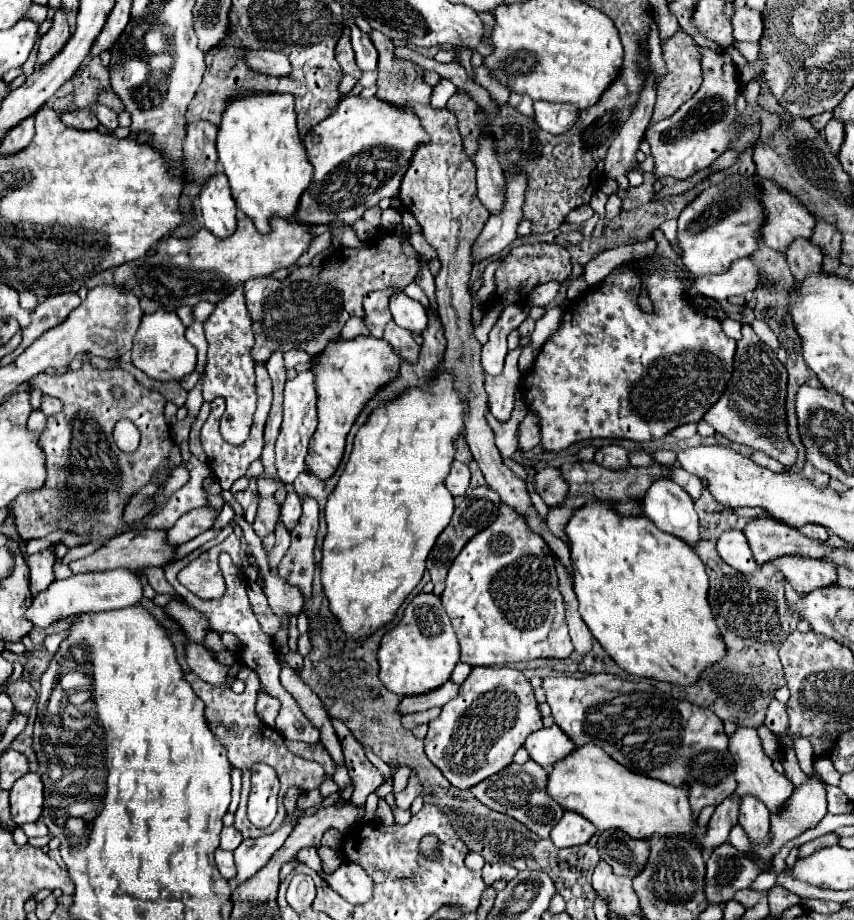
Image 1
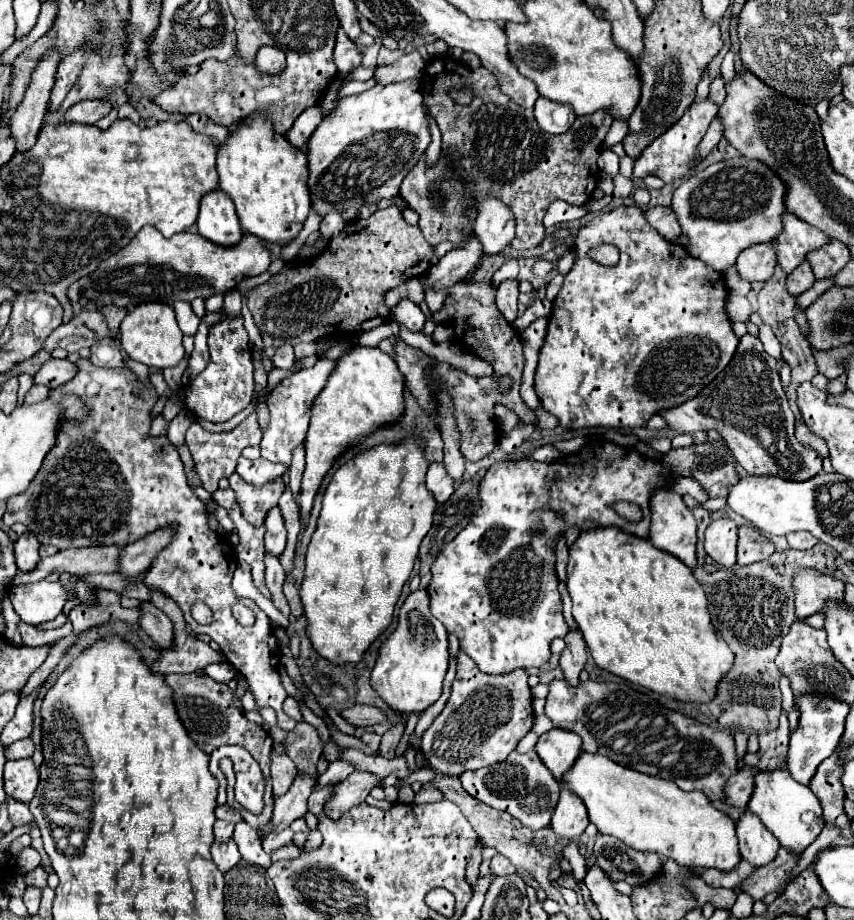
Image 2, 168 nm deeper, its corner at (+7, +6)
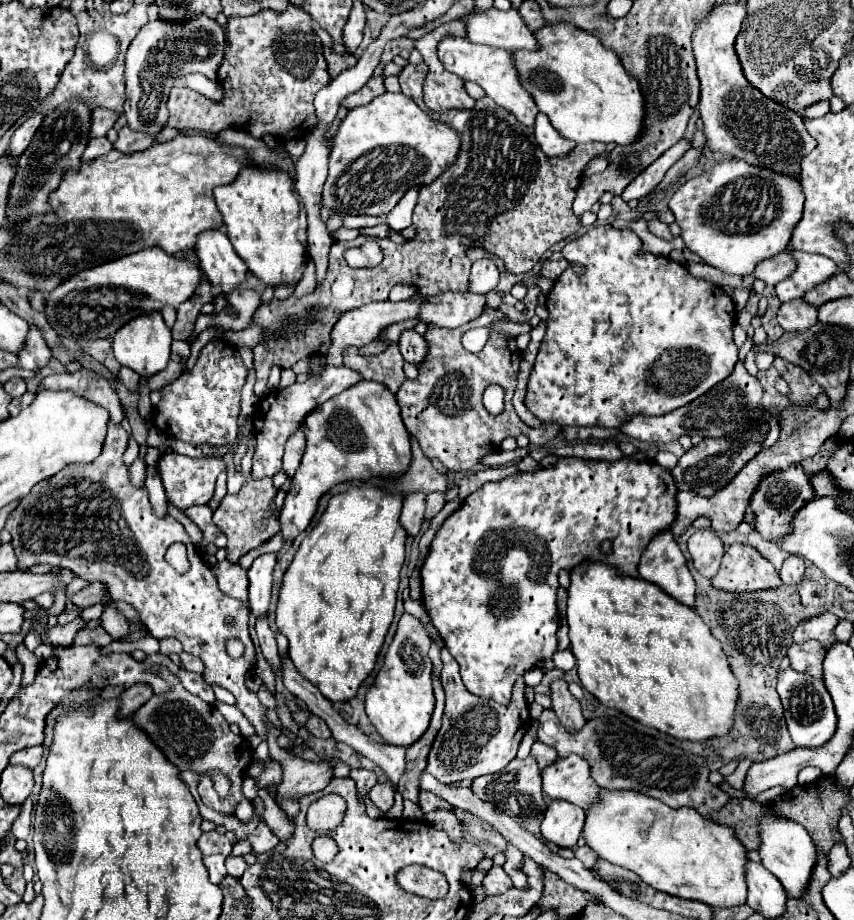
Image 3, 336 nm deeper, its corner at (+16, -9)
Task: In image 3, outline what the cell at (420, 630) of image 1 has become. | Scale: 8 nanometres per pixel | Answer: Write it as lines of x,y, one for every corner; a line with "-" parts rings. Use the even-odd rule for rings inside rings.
404,612
398,622
396,636
384,656
384,664
364,698
370,722
388,744
410,746
426,732
430,724
430,716
434,710
432,662
428,658
430,644
432,642
424,632
420,620

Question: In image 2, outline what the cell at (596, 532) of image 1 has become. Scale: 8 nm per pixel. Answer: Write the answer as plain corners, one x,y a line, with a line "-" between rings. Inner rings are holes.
659,489
651,497
649,541
623,533
615,527
581,533
569,551
571,567
567,589
573,599
573,617
597,667
675,701
709,703
717,695
721,677
733,667
733,653
725,645
723,637
713,629
705,591
691,573
697,565
697,523
679,493

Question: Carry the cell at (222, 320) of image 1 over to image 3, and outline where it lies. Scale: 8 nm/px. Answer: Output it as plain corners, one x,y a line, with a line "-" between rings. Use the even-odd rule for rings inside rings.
222,340
208,342
200,350
194,368
182,374
180,380
164,388
164,398
156,406
152,422
156,420
158,432
190,444
224,446
234,442
238,434
240,392
246,382
246,368
240,356
236,356
236,350

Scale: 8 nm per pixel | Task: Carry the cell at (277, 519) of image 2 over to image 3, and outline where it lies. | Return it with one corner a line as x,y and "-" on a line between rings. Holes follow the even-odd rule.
262,554
254,560
252,568
248,570
248,578
250,578
248,598
250,598
250,610
254,612
254,616
262,616
268,612
274,566
276,566
276,554

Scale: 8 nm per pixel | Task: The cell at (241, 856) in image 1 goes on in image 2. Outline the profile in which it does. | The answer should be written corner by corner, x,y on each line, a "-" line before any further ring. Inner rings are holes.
297,773
293,785
289,791
281,797
275,797
275,809
273,809
273,831
287,829
295,819
303,817
307,813
307,799
317,783
319,775
307,775

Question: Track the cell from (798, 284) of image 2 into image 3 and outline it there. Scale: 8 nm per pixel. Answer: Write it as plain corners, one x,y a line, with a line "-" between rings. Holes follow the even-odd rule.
796,298
796,300
780,304
778,322
786,332
800,332
800,330
816,324
818,314
816,314
816,308
812,304
808,304
802,298

